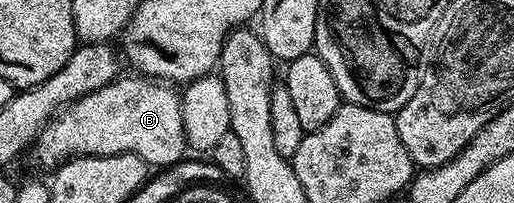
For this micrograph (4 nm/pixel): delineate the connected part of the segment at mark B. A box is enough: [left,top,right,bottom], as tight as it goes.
[32,77,187,169]

